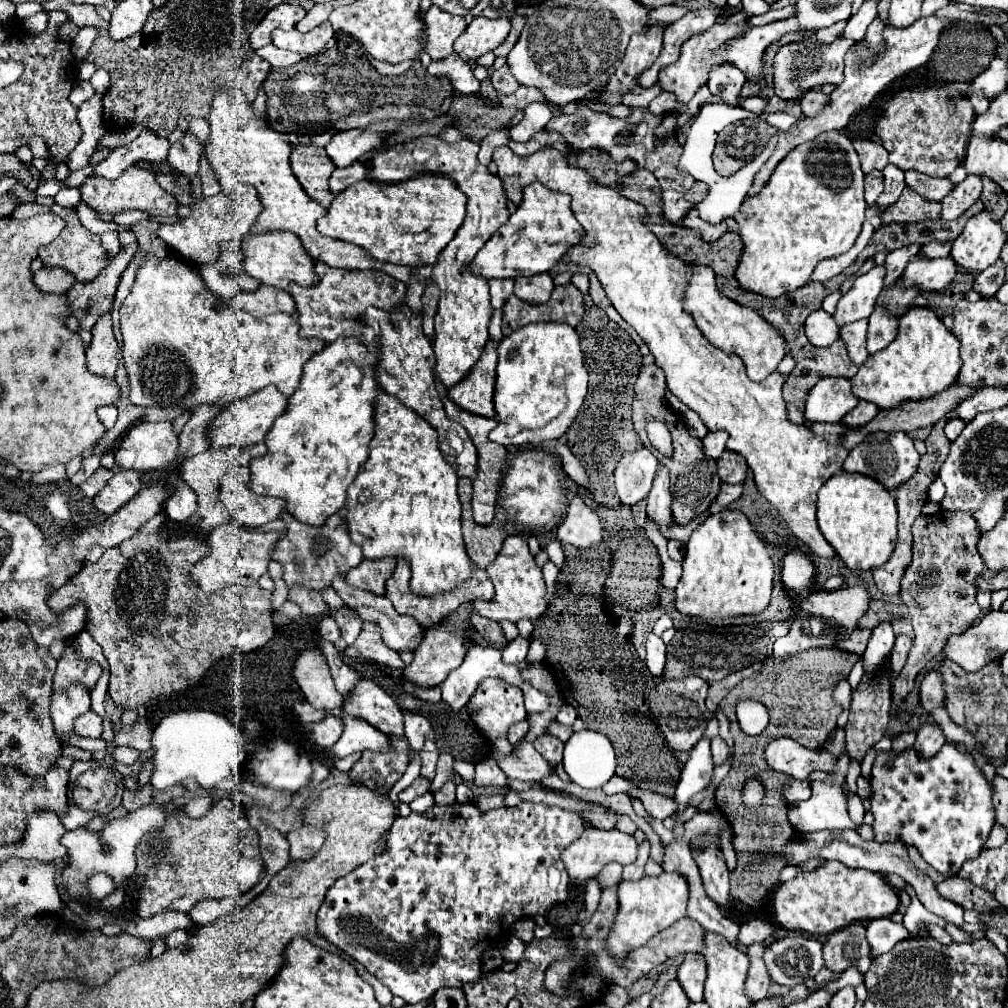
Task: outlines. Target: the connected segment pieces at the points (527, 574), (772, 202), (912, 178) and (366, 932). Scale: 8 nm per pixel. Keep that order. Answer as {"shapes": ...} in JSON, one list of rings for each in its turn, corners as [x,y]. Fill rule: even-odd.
{"shapes":[[[[512,535],[504,541],[498,557],[494,559],[494,563],[486,569],[490,581],[496,587],[496,595],[492,601],[474,601],[474,609],[492,621],[520,621],[520,619],[538,619],[544,611],[546,611],[546,583],[542,577],[542,569],[536,565],[534,557],[528,551],[526,539]]],[[[826,131],[812,141],[798,145],[778,163],[764,189],[746,199],[742,215],[736,215],[744,241],[744,253],[736,269],[738,283],[764,297],[780,297],[804,287],[820,261],[842,255],[854,245],[864,223],[866,207],[860,159],[852,141],[842,131]]],[[[914,169],[906,171],[906,183],[914,191],[918,191],[922,197],[932,199],[932,201],[940,201],[954,187],[948,177],[930,177],[930,175],[920,173],[920,171],[914,171]]],[[[450,803],[450,805],[432,805],[422,813],[412,811],[408,817],[398,815],[394,827],[390,829],[390,839],[386,839],[386,851],[364,865],[356,867],[352,873],[340,877],[326,893],[326,899],[318,911],[318,933],[326,937],[330,943],[338,945],[350,957],[360,961],[372,975],[376,975],[394,995],[402,997],[406,1003],[418,1003],[430,999],[440,987],[464,987],[482,975],[484,951],[498,945],[500,935],[510,935],[516,919],[544,915],[552,905],[566,901],[570,877],[566,875],[566,867],[562,863],[562,851],[576,841],[584,831],[584,821],[574,811],[566,811],[562,807],[550,807],[544,803],[520,803],[516,807],[502,807],[480,811],[474,803]]]]}

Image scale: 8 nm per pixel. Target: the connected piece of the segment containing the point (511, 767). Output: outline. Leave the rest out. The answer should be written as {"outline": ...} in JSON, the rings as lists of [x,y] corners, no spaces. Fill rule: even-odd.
{"outline":[[[522,743],[516,753],[510,753],[508,757],[494,755],[494,759],[508,777],[520,781],[540,781],[542,777],[554,775],[556,769],[538,751],[534,751],[532,743]]]}

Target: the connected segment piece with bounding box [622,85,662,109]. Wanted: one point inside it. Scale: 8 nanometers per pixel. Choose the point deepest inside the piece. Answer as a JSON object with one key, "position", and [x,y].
{"position":[640,97]}

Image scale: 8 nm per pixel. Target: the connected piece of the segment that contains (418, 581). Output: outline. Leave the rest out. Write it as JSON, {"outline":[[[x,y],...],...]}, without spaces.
{"outline":[[[380,393],[376,399],[376,433],[370,441],[370,455],[366,463],[360,465],[354,483],[348,489],[348,529],[350,533],[362,533],[362,553],[364,559],[382,557],[402,557],[410,563],[412,579],[410,589],[414,595],[430,597],[454,589],[458,583],[470,579],[472,561],[466,553],[460,515],[462,503],[458,497],[458,473],[456,467],[446,463],[438,449],[438,435],[430,423],[426,423],[412,409],[402,405],[396,397]]]}

